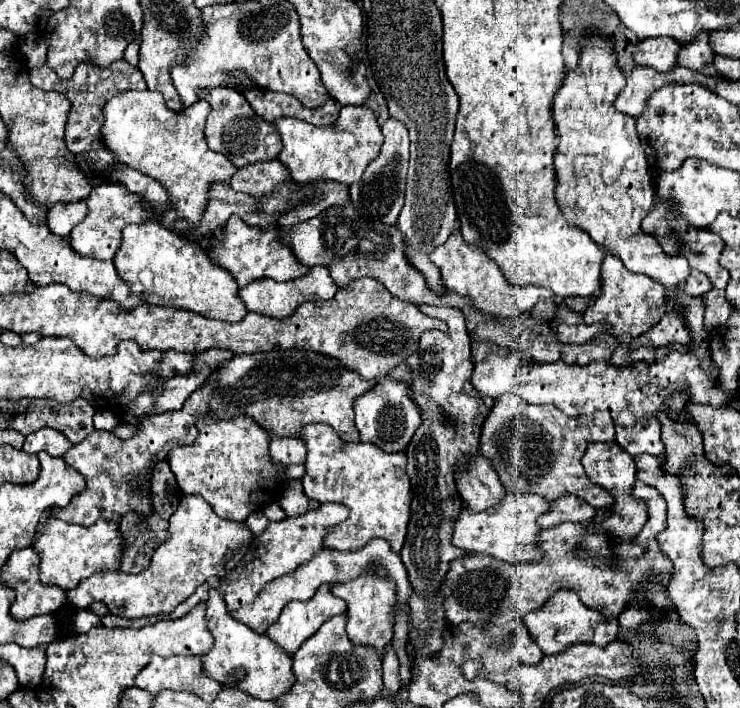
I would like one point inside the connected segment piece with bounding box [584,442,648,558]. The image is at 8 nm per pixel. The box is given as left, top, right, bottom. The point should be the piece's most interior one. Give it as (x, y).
(606, 464)

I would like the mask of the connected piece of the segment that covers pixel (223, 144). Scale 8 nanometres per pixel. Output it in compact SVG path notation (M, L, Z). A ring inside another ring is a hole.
M228 86L206 88L206 90L198 90L198 98L206 100L212 108L208 114L208 120L206 120L206 130L204 130L210 150L222 152L236 168L242 168L242 166L258 162L258 160L278 158L278 154L282 150L278 132L274 130L272 124L264 122L250 110L250 104L244 100L244 96L238 90L228 88Z

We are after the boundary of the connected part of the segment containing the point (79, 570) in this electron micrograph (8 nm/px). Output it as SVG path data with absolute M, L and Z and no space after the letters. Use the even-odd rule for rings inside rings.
M48 516L46 522L38 526L38 538L32 546L40 556L40 582L56 584L62 590L76 588L80 580L98 572L100 568L118 568L122 554L122 536L116 522L98 520L90 528L66 524L60 518Z

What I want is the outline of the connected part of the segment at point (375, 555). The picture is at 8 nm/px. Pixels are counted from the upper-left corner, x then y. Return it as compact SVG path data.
M382 538L366 544L364 548L360 550L354 550L354 552L340 552L340 550L334 550L334 548L326 548L322 546L320 550L314 552L314 556L306 562L302 562L292 574L284 574L272 582L268 582L262 592L254 598L254 602L246 604L244 608L238 608L238 610L232 610L232 618L236 618L238 622L246 624L248 628L252 628L254 632L258 634L264 634L266 628L278 620L278 614L282 612L282 608L290 602L290 600L310 600L314 596L314 592L322 586L322 584L336 584L336 582L346 582L346 580L352 580L352 578L358 578L366 572L376 572L376 570L382 570L388 574L388 578L396 584L396 604L392 608L392 616L394 620L398 620L400 616L406 616L406 622L408 622L408 628L414 628L412 626L412 610L410 610L410 596L414 594L414 588L408 580L408 570L404 566L404 562L400 560L400 554L394 554L392 548L388 546L388 542L384 542Z

